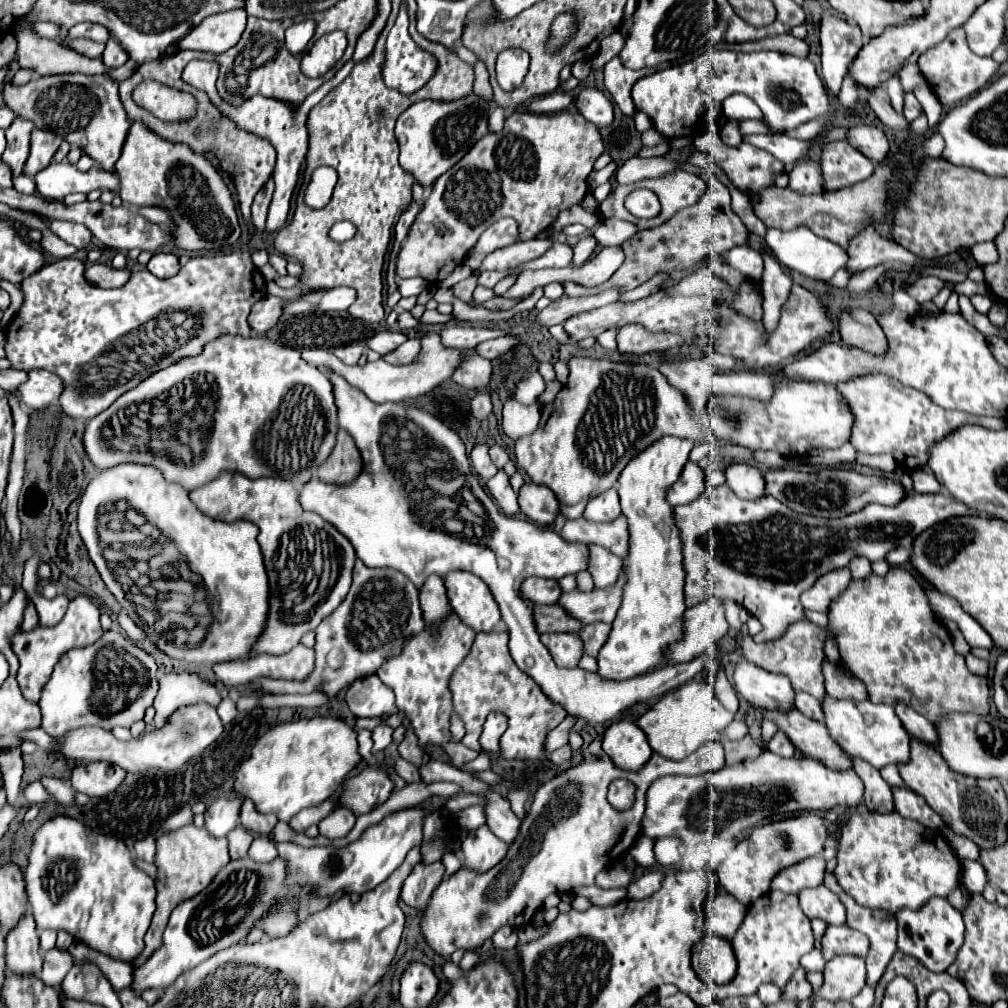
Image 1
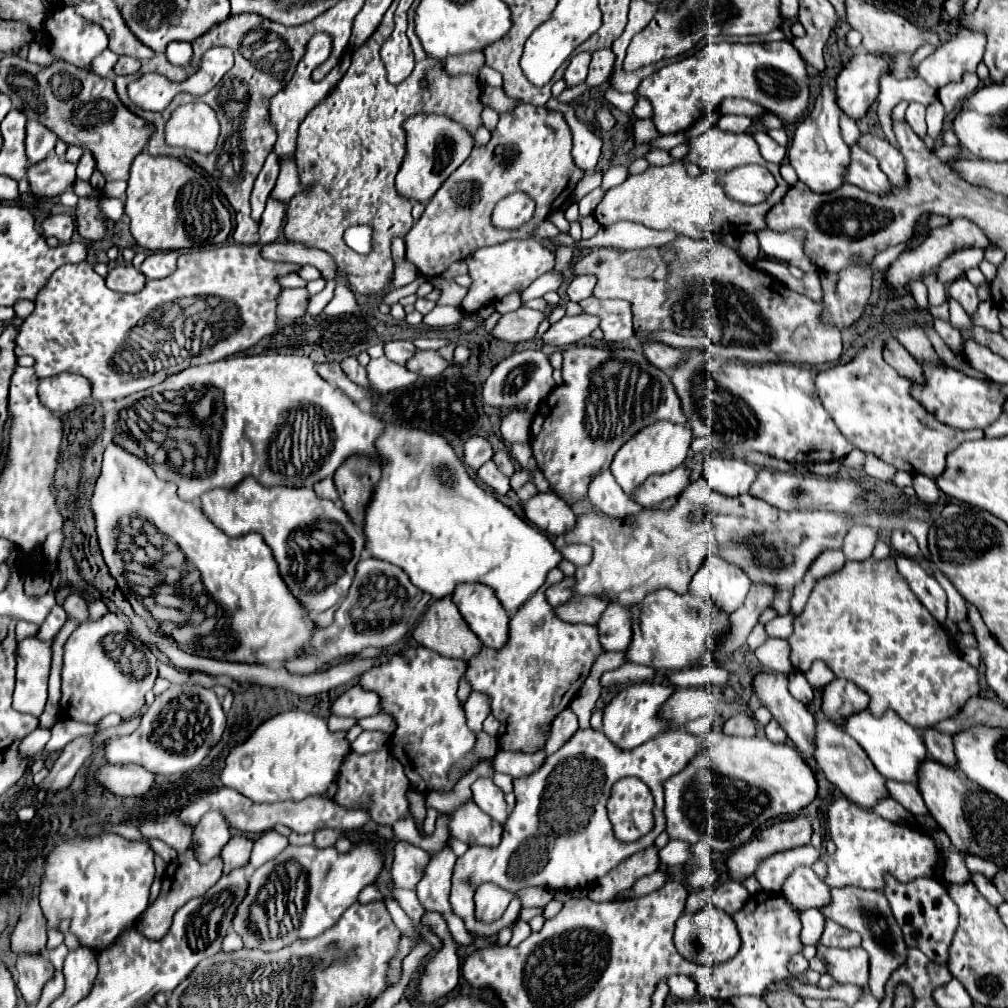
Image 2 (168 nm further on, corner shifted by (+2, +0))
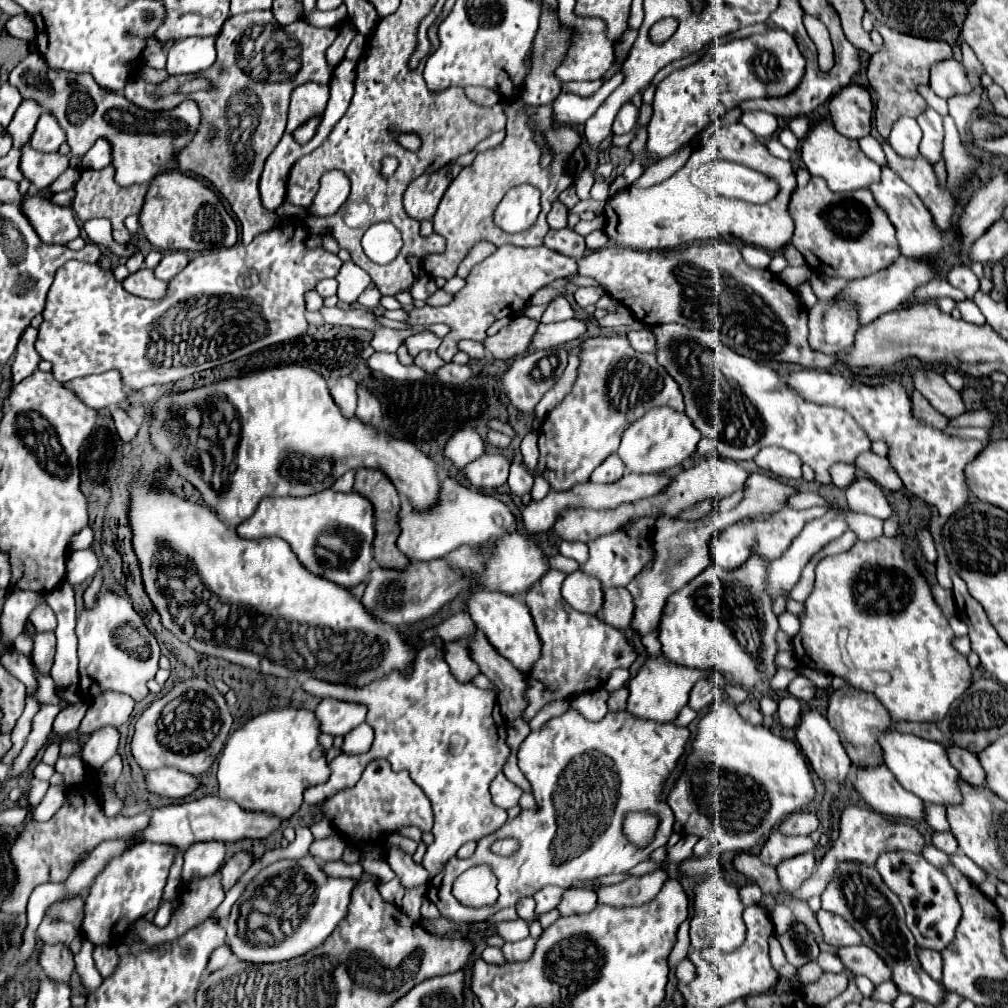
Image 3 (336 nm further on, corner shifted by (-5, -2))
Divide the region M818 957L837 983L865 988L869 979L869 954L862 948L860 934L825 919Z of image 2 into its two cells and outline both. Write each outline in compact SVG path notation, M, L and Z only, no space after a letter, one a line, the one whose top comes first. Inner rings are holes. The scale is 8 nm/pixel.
M825 919L824 930L819 942L823 946L848 949L860 946L861 937L855 931L848 930L833 920Z
M818 944L818 957L837 983L865 988L869 979L869 954L862 945L855 948L834 948Z

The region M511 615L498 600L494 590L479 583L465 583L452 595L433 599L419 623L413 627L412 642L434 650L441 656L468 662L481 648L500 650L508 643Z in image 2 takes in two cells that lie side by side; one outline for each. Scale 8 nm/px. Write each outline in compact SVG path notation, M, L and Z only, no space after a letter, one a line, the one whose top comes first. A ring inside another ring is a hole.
M465 583L455 588L451 599L483 646L497 651L508 643L511 615L492 588Z
M451 595L440 599L433 599L427 612L423 614L419 623L413 627L411 635L414 644L434 650L434 652L438 652L441 656L465 660L466 662L480 654L481 648L484 648L480 638L472 632L457 606L452 602Z

